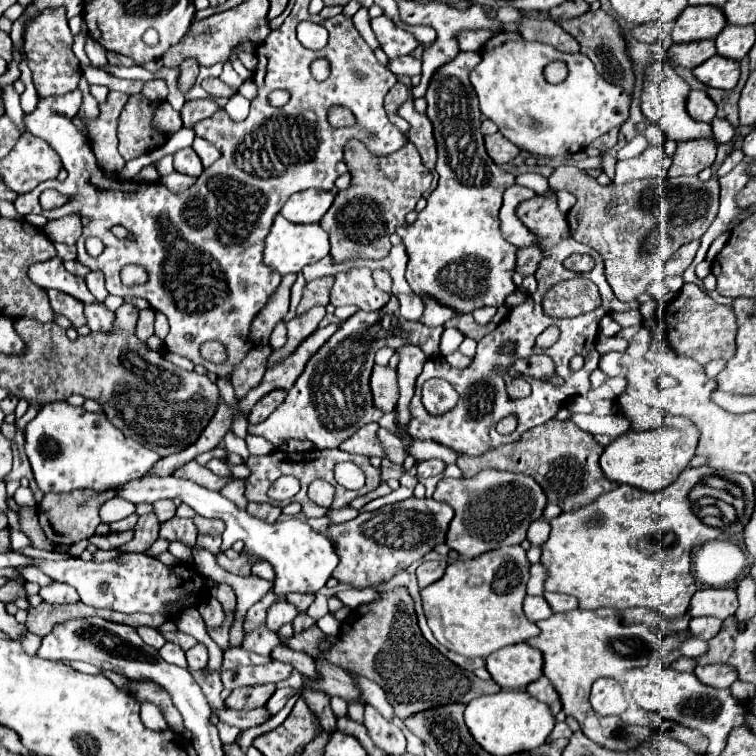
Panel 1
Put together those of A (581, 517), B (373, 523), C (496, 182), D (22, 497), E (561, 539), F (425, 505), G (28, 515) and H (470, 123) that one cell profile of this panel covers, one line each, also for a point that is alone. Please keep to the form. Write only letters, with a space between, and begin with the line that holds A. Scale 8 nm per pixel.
A E
B F
C H
D
G

